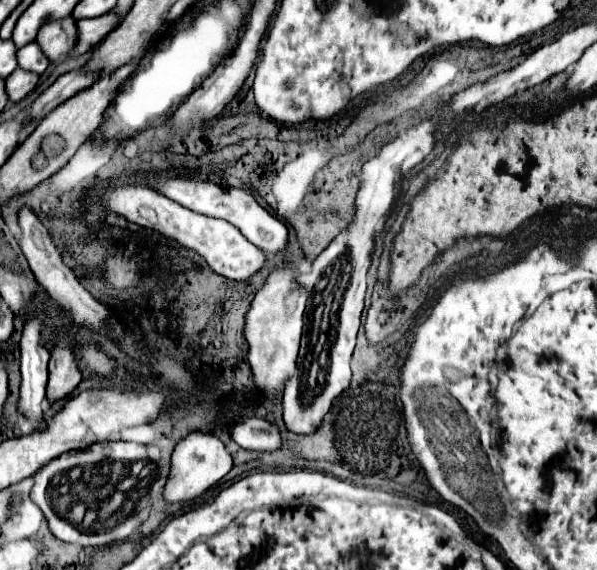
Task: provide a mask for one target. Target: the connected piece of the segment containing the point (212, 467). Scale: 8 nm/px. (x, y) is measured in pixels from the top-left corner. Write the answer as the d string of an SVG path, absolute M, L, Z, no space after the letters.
M191 433L183 441L179 441L179 445L173 451L173 457L171 457L173 485L165 485L163 499L167 503L193 501L193 499L201 497L219 479L223 479L231 471L231 467L233 467L231 455L229 455L227 447L217 437L213 437L211 433Z

